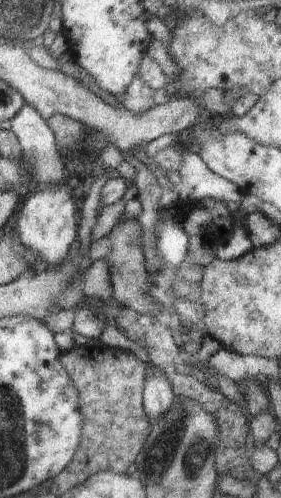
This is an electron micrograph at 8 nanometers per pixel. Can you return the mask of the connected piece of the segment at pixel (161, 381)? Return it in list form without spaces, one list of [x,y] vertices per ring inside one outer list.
[[[153,371],[149,377],[145,377],[145,386],[142,392],[142,403],[150,422],[157,421],[161,413],[171,407],[174,392],[168,381],[168,377],[162,372]]]

